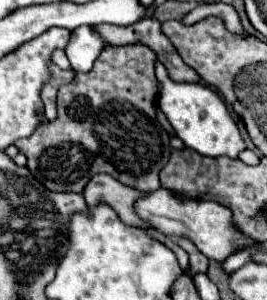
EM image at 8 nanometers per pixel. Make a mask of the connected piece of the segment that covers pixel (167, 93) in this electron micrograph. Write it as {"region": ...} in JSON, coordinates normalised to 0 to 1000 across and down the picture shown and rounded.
{"region":[[[607,220],[584,227],[584,253],[599,273],[592,360],[622,380],[629,407],[659,433],[667,460],[697,480],[697,493],[794,527],[809,520],[884,527],[921,493],[884,407],[869,400],[846,347],[824,333],[824,320],[801,300],[787,300],[772,280],[749,280],[749,273],[727,273],[727,280],[652,273],[629,260]]]}

